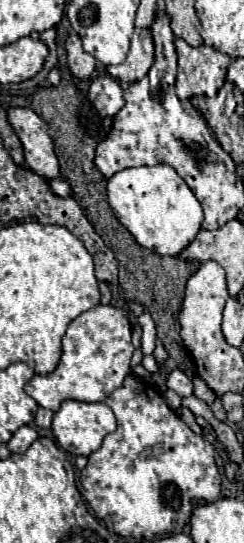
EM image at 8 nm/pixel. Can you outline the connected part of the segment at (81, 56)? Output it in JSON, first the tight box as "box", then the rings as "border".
{"box":[65,33,95,79],"border":[[[69,33],[65,49],[67,49],[69,71],[75,77],[79,77],[79,79],[89,79],[91,73],[95,71],[95,57],[89,55],[89,53],[85,53],[85,49],[81,47],[81,39],[79,39],[77,33]]]}

